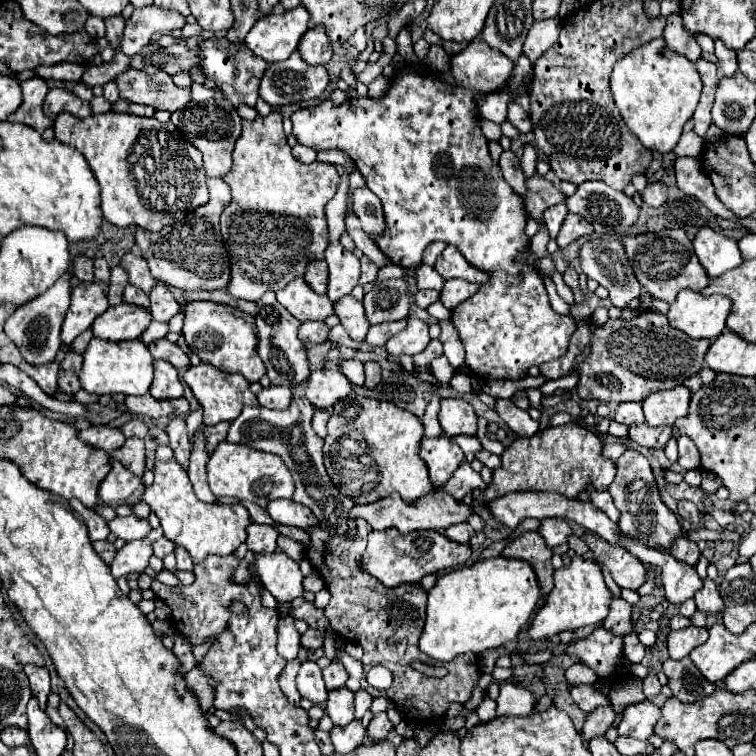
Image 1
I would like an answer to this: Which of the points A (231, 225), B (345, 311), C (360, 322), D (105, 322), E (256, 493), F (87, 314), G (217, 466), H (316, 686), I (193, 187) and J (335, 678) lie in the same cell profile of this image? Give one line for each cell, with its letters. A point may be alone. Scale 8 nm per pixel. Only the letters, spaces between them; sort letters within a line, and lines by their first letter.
A
B C
D
E G
F
H
I
J

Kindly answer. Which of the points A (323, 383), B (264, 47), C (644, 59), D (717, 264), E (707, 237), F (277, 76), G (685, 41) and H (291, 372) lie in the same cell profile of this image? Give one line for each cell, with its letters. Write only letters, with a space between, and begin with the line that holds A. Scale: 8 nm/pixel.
A
B
C
D E
F
G
H

